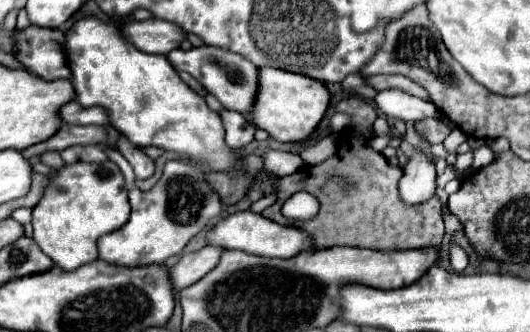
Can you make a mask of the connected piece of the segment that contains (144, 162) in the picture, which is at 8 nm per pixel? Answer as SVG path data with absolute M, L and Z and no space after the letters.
M125 136L119 138L119 152L127 158L127 162L135 170L135 180L147 180L155 174L155 162L147 158L143 152L139 152L131 142L127 142Z

